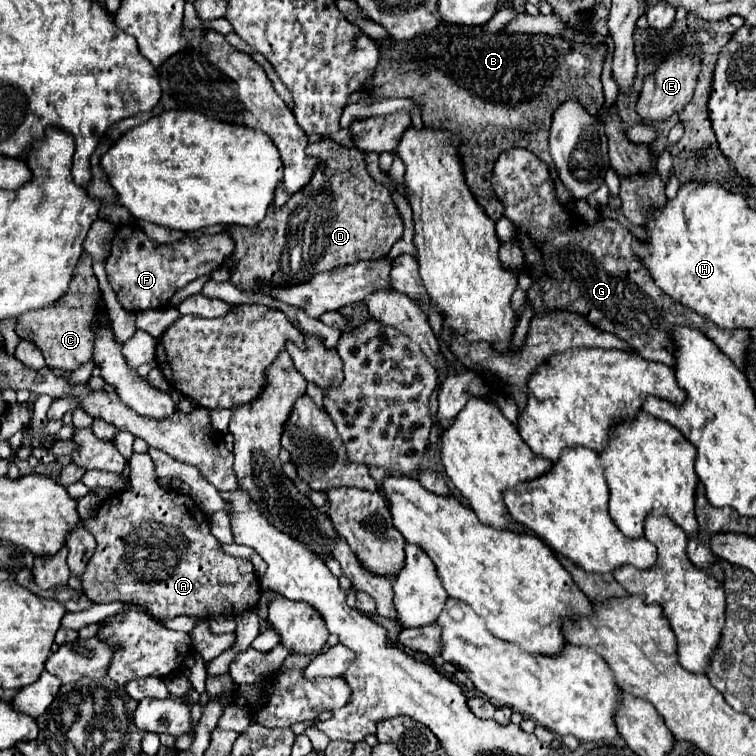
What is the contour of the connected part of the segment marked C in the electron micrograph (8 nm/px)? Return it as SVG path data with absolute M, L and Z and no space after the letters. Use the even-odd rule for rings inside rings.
M84 252L74 268L74 276L72 276L66 296L44 310L36 310L36 312L28 312L20 316L16 332L20 338L34 342L42 350L48 368L62 370L62 372L74 372L84 362L92 360L94 338L96 338L92 322L104 314L104 306L100 306L100 298L102 298L102 292L92 272L92 260Z

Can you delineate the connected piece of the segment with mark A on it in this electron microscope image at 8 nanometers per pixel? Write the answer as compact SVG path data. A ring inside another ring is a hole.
M132 454L128 468L132 480L130 490L108 496L102 502L98 514L82 522L98 542L96 552L82 576L84 594L96 604L144 604L158 620L188 614L196 618L210 618L218 614L236 618L244 612L254 610L260 600L260 578L254 572L252 562L244 558L232 558L222 550L220 542L210 532L208 516L194 504L188 494L182 494L178 490L162 490L156 484L154 463L149 454Z

